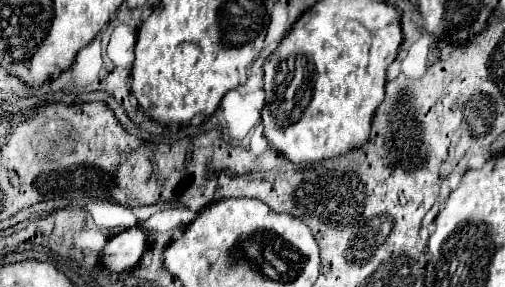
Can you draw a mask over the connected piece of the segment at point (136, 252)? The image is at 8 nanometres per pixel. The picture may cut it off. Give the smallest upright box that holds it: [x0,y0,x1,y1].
[102,227,148,271]

